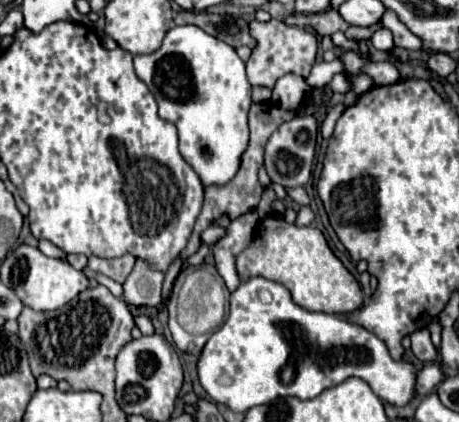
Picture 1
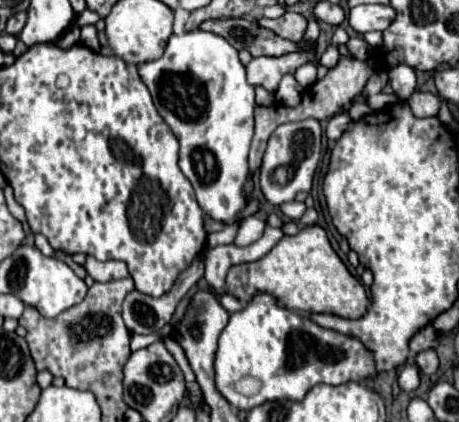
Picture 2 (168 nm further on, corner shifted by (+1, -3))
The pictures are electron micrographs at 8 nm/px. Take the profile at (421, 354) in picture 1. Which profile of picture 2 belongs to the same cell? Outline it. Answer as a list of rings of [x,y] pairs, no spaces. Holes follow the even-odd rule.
[[[426,349],[426,351],[420,351],[416,355],[416,363],[420,367],[420,371],[424,375],[432,375],[436,369],[438,369],[438,355],[436,355],[436,349]]]

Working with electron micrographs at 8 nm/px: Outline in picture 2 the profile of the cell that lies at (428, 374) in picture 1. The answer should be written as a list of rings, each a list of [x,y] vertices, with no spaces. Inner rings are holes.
[[[404,365],[400,375],[398,375],[398,385],[402,391],[414,391],[420,385],[420,371],[418,367]]]

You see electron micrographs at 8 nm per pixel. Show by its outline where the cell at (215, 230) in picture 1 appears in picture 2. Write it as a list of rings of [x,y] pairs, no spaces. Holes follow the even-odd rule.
[[[248,217],[240,225],[234,243],[236,245],[250,245],[250,243],[254,243],[262,235],[262,231],[264,231],[264,221],[260,221],[258,217]]]

